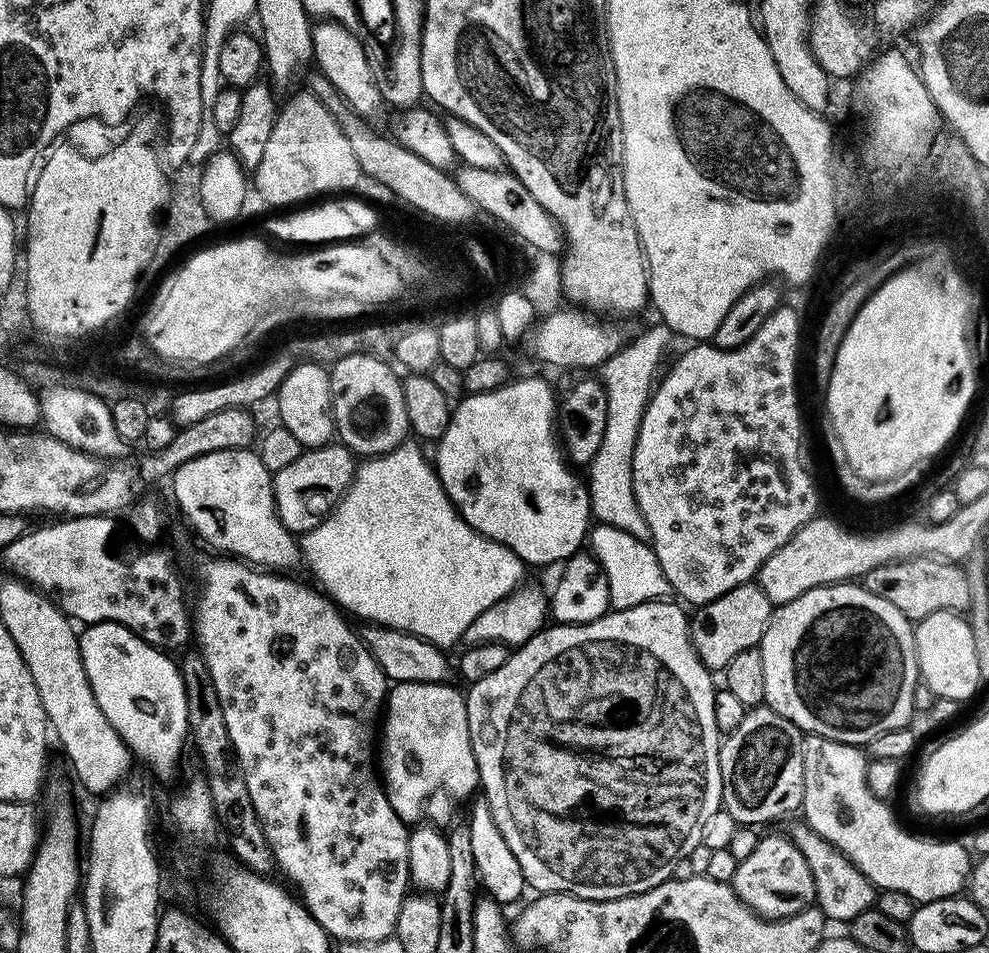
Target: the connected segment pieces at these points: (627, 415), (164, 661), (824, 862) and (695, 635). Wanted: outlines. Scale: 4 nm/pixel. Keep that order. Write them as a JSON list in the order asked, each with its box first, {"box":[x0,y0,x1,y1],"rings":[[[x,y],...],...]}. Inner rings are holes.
[{"box":[586,322,674,542],"rings":[[[656,322],[653,328],[633,341],[631,339],[598,369],[599,379],[608,395],[608,405],[606,434],[602,434],[602,446],[598,446],[598,454],[594,454],[592,463],[586,468],[590,516],[593,521],[626,530],[626,534],[645,542],[650,541],[650,526],[646,526],[646,518],[642,518],[642,510],[638,510],[638,498],[634,498],[632,455],[648,399],[651,398],[654,385],[665,367],[664,359],[668,356],[668,347],[672,340],[674,341],[672,329],[663,322]]]},{"box":[79,620,190,776],"rings":[[[112,620],[89,624],[83,631],[79,633],[82,662],[102,714],[110,718],[110,726],[118,730],[137,761],[145,760],[160,776],[174,775],[184,752],[184,740],[186,744],[190,736],[186,686],[177,661]]]},{"box":[786,822,878,921],"rings":[[[797,822],[786,829],[786,835],[794,842],[794,846],[798,846],[798,850],[802,850],[802,858],[806,858],[806,866],[810,866],[810,874],[814,876],[815,907],[829,921],[853,920],[858,914],[862,914],[862,910],[875,905],[878,890],[868,881],[866,874],[854,867],[833,844],[826,842],[822,834],[815,832],[808,824]]]},{"box":[690,582,773,670],"rings":[[[756,582],[734,586],[734,590],[722,594],[722,598],[714,598],[714,602],[699,605],[690,616],[692,645],[698,658],[709,670],[722,670],[730,666],[732,659],[742,654],[742,650],[759,645],[772,617],[773,607],[770,598],[766,598]]]}]

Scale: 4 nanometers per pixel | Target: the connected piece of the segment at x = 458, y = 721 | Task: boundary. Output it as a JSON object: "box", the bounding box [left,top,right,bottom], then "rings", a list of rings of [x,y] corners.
{"box":[382,682,480,826],"rings":[[[406,682],[392,684],[388,690],[386,711],[382,716],[382,744],[384,740],[382,783],[390,806],[394,806],[394,814],[398,814],[398,818],[402,818],[409,826],[445,826],[444,824],[448,823],[451,825],[457,819],[456,811],[464,803],[465,807],[477,795],[480,788],[480,775],[470,742],[466,696],[463,691],[459,692],[450,685],[448,682],[442,684]]]}

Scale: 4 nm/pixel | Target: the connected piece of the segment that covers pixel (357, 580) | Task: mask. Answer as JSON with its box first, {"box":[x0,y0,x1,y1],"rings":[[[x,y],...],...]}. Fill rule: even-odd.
{"box":[299,442,526,650],"rings":[[[405,442],[385,456],[365,459],[333,512],[314,530],[303,533],[299,545],[303,563],[320,579],[319,587],[345,613],[409,632],[448,650],[478,614],[521,587],[526,568],[506,545],[488,540],[461,518],[440,485],[433,461],[424,457],[419,443],[412,443],[416,442]]]}

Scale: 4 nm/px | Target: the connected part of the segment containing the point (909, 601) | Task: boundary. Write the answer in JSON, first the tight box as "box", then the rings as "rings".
{"box":[862,556,972,622],"rings":[[[913,556],[910,560],[897,560],[895,564],[883,564],[870,570],[862,577],[862,583],[870,594],[878,594],[878,598],[886,598],[893,606],[898,606],[907,620],[918,622],[935,612],[958,612],[963,613],[972,606],[972,585],[970,576],[963,572],[961,565],[931,556]]]}

